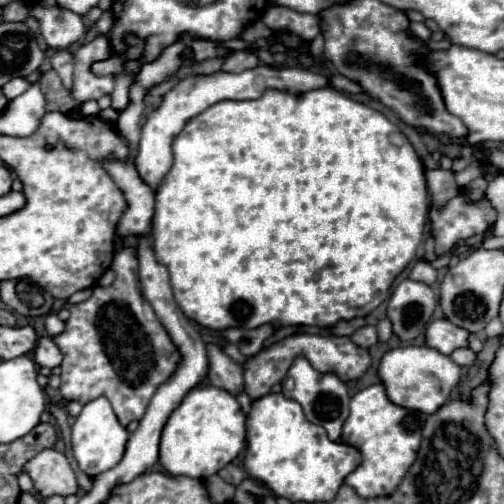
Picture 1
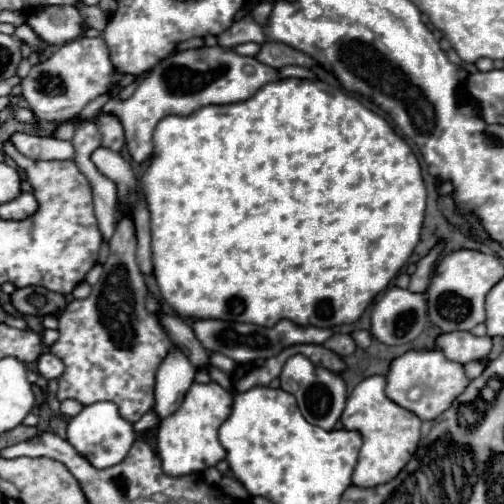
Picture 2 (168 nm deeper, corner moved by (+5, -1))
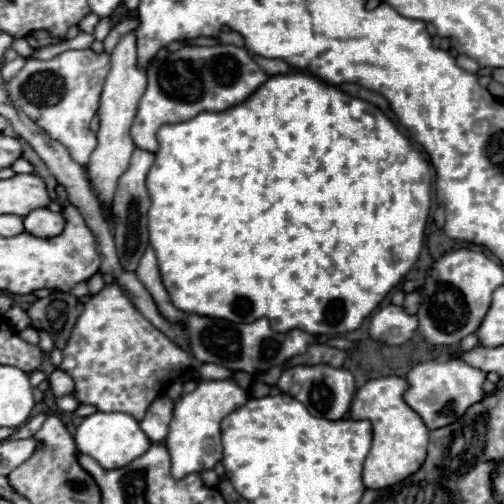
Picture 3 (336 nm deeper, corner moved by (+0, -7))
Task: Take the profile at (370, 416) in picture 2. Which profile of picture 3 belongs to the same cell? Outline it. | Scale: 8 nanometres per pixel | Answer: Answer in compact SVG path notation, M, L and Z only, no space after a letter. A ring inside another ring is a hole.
M384 376L366 382L354 396L350 418L370 420L374 426L374 440L370 454L364 462L364 486L366 488L386 488L402 482L410 474L418 472L426 458L428 448L428 428L422 418L404 402L408 382L400 376Z

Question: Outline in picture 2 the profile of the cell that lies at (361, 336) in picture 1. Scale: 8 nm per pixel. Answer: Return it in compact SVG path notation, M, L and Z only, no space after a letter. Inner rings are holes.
M335 334L323 346L327 346L329 350L341 354L343 358L345 356L351 356L355 352L355 348L357 348L357 344L355 344L355 340L353 340L351 334Z

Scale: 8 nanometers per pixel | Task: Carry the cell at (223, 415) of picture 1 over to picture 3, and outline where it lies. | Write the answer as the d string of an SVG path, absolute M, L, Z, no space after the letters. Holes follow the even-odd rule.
M200 380L194 392L180 396L170 422L170 432L166 436L166 448L172 458L172 476L182 478L190 472L210 470L222 460L220 422L224 416L246 404L248 398L248 390L240 388L232 380Z

